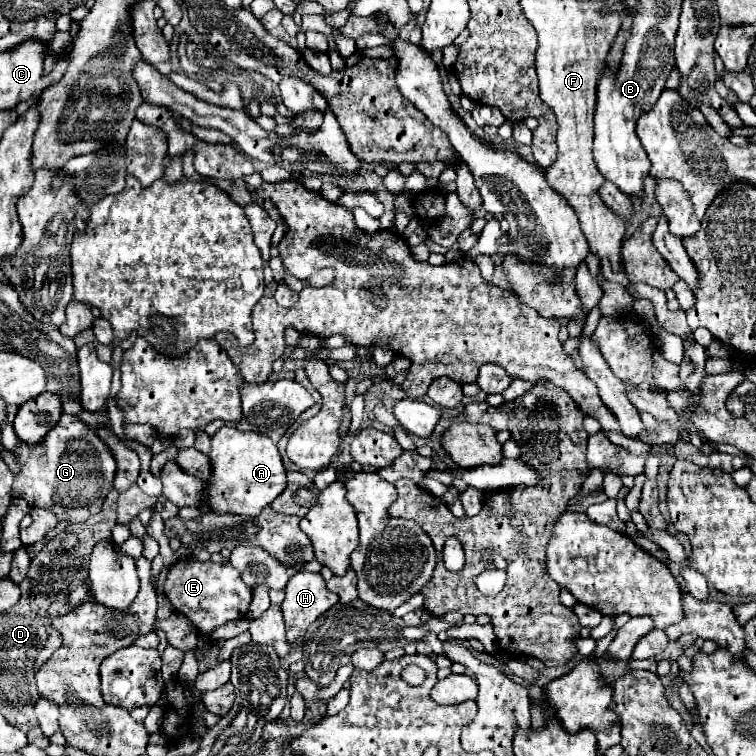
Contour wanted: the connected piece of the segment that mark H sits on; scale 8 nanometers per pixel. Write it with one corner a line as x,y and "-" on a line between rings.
297,571
287,583
285,601
281,603
289,645
301,647
301,635
307,631
307,627
337,601
339,597
327,591
319,573

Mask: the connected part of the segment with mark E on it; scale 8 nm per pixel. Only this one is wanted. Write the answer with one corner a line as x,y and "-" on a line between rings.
193,557
179,559
167,575
165,595
173,603
173,607
185,615
201,635
211,633
213,629
245,617
251,603
251,587
241,581
241,573
231,567
231,563
221,565
213,561
197,561

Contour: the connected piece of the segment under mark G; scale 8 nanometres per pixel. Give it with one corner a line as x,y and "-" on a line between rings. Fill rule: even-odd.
63,413
41,443
17,443
11,453
17,453
21,469
21,475
13,481
13,499
25,499
29,507
49,509
59,521
85,523
101,511
107,493
113,489
113,475
117,471
113,453
93,429
73,415

